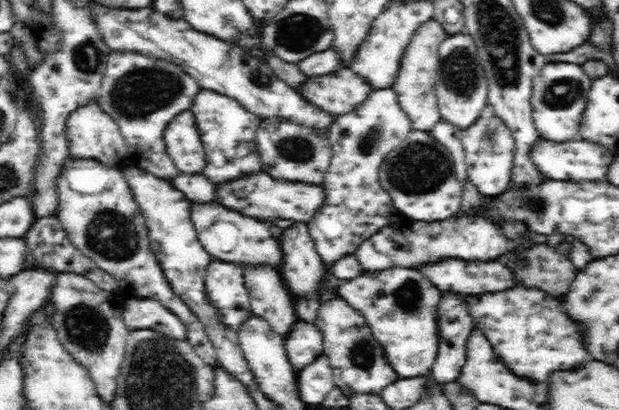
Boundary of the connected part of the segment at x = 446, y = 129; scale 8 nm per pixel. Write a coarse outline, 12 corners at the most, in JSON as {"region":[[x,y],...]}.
{"region":[[447,121],[437,122],[430,136],[447,147],[454,171],[468,180],[463,129]]}

